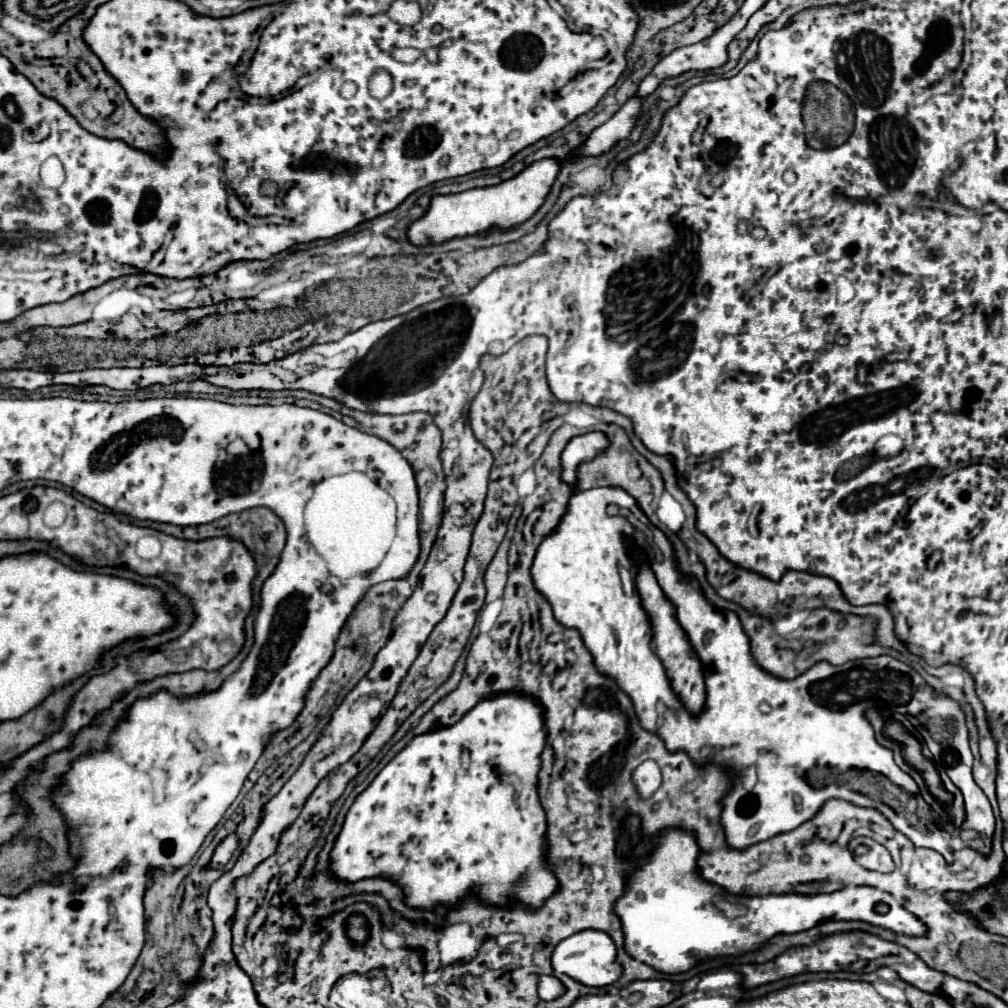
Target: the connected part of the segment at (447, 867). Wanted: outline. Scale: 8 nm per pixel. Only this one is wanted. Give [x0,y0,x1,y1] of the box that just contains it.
[329,693,559,911]

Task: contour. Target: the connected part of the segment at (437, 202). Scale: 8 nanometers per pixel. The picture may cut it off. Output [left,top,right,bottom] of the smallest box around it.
[407,159,559,245]

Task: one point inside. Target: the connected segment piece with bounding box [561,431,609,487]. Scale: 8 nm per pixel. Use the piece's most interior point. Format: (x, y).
(582, 448)

